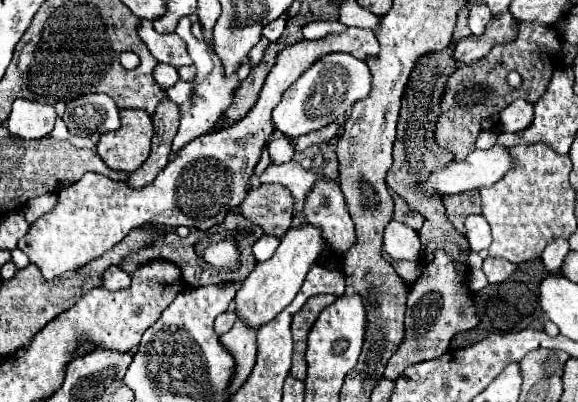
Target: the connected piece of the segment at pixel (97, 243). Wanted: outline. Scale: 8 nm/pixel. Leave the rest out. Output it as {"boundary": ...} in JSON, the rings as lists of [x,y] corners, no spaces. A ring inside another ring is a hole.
{"boundary":[[[347,28],[341,34],[329,34],[319,40],[301,40],[283,48],[283,52],[277,54],[277,62],[273,64],[261,88],[259,100],[243,120],[229,128],[191,140],[151,184],[139,190],[129,186],[125,180],[113,180],[97,172],[87,172],[75,186],[59,190],[59,204],[47,216],[43,216],[39,224],[31,226],[27,236],[19,240],[17,248],[21,248],[29,260],[39,266],[41,274],[51,280],[65,272],[77,270],[79,266],[111,250],[133,228],[149,224],[151,218],[175,218],[167,222],[151,222],[173,228],[193,226],[207,230],[215,226],[227,216],[227,212],[241,204],[261,150],[275,132],[271,112],[279,104],[283,92],[315,60],[319,60],[319,56],[331,52],[347,52],[359,60],[365,60],[367,56],[377,56],[379,42],[369,28]]]}

